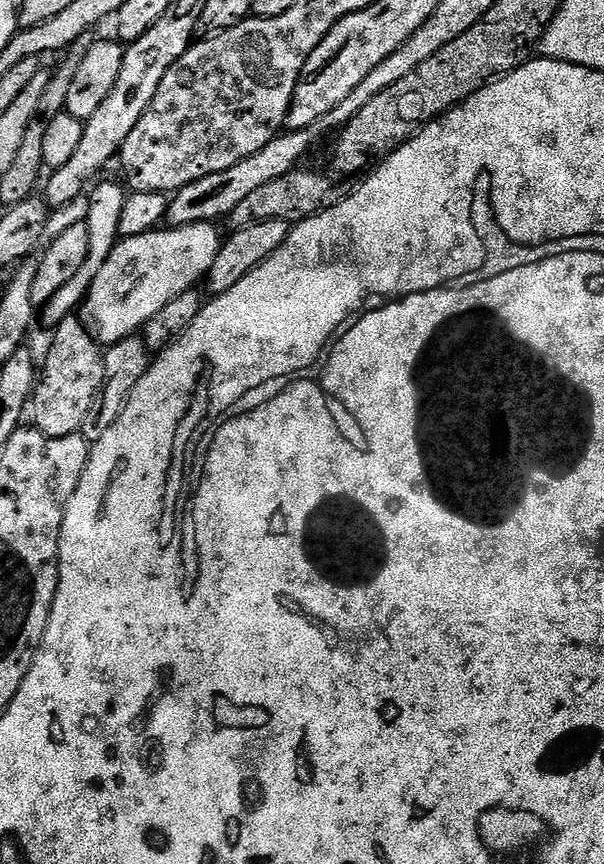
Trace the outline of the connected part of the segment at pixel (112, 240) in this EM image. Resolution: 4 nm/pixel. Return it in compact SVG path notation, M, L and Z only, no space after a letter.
M104 180L96 189L91 189L90 214L86 221L90 230L90 250L86 262L82 266L82 270L78 270L78 274L74 274L74 278L70 278L70 282L66 282L66 286L62 290L58 290L58 294L54 294L54 298L50 298L50 302L42 305L42 320L44 316L44 324L48 330L54 330L70 315L77 311L76 307L83 305L88 298L88 291L94 282L94 278L98 278L98 270L102 270L102 262L106 262L106 258L110 258L110 252L114 250L116 241L121 239L120 223L122 222L122 208L126 206L128 192L123 183L115 184L112 180Z

